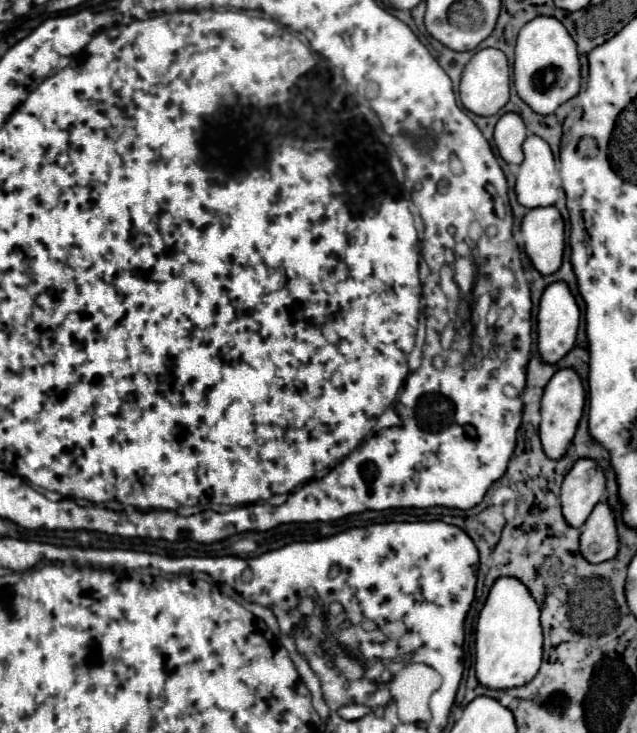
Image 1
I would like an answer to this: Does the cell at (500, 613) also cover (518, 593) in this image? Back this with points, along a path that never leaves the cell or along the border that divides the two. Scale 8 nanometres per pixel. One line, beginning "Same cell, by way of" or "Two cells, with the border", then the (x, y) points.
Same cell, by way of (510, 604)

